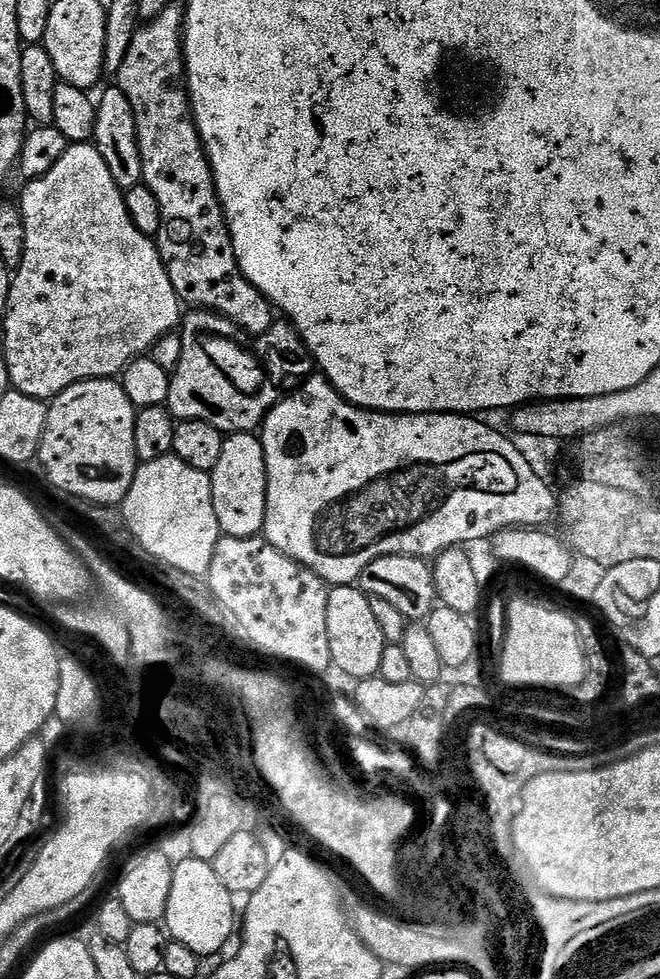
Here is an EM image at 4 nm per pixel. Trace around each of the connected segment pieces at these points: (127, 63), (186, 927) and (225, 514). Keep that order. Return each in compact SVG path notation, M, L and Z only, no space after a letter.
M173 2L162 10L162 14L137 27L130 42L130 50L126 50L122 70L114 80L122 94L126 94L134 110L138 150L144 175L142 182L151 190L154 198L158 198L158 206L162 206L165 222L160 229L158 247L174 290L185 305L192 304L188 306L224 316L228 323L235 324L241 333L249 332L249 337L255 338L272 329L274 309L266 297L240 273L232 239L228 233L228 221L224 218L224 208L216 193L212 167L207 154L204 153L204 144L200 141L196 129L196 119L192 117L184 70L184 13L185 9L181 5L179 8L179 3Z
M187 858L181 864L177 863L172 870L172 885L170 886L170 898L166 902L163 923L166 931L175 943L190 946L196 956L202 957L215 952L224 952L227 949L228 939L232 931L238 928L238 904L234 901L234 894L222 886L218 874L214 874L211 863L206 860Z
M233 432L225 435L222 458L210 473L214 494L214 514L218 514L221 533L230 538L260 536L266 522L266 458L259 435Z

